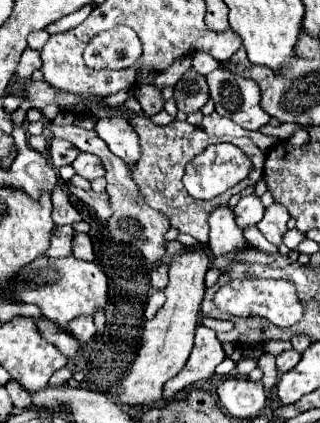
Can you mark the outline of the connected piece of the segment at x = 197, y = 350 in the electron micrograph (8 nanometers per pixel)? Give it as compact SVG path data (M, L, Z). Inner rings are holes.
M198 324L192 354L190 354L186 366L164 384L164 398L172 398L176 392L188 388L190 384L210 378L214 374L214 368L224 358L226 358L226 354L222 350L220 340L216 338L216 332L206 328L204 324Z

